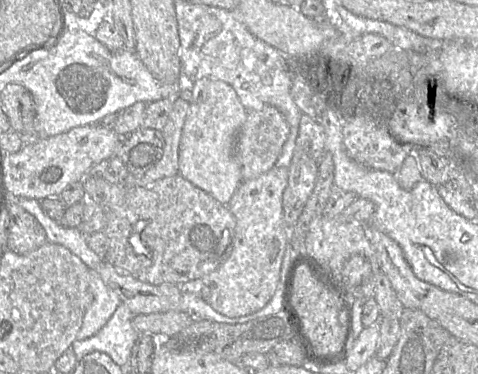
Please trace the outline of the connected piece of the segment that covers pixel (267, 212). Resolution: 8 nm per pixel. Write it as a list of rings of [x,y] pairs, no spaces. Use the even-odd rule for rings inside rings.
[[[275,165],[254,179],[242,181],[227,204],[236,219],[234,245],[228,258],[203,277],[210,288],[210,306],[224,316],[236,318],[262,309],[278,287],[289,241],[282,206],[288,174],[288,168]]]

